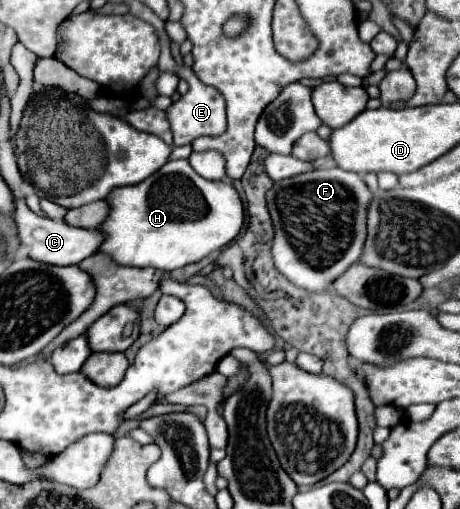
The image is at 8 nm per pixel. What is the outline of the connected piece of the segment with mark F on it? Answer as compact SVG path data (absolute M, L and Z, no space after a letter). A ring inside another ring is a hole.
M339 167L315 169L273 183L267 205L275 225L275 267L295 285L307 291L325 291L363 251L367 237L367 203L373 193L361 175Z

